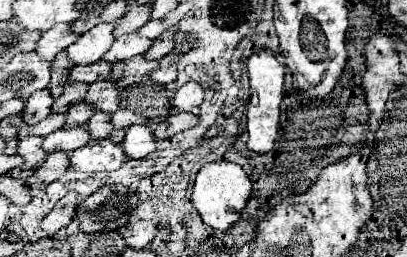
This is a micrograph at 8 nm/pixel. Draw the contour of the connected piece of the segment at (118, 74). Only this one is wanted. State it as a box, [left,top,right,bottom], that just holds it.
[112,56,158,90]

